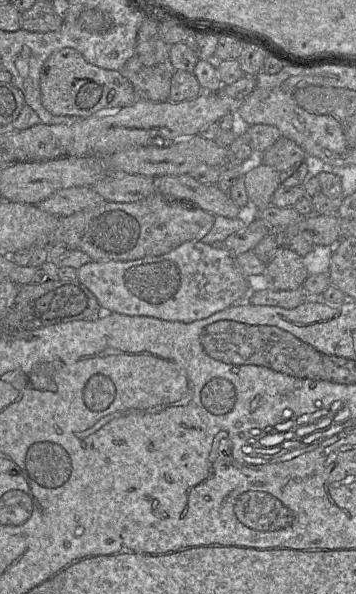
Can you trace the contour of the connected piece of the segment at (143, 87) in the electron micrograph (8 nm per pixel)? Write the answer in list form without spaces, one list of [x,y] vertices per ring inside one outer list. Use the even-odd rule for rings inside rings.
[[[135,52],[121,71],[134,87],[137,98],[154,102],[169,99],[171,78],[175,71],[171,61],[145,66]]]

